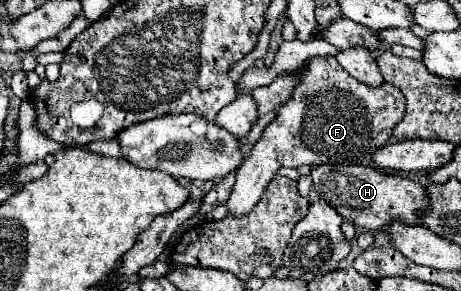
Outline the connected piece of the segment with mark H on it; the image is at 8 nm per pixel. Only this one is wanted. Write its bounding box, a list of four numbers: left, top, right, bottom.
[311,164,425,230]

